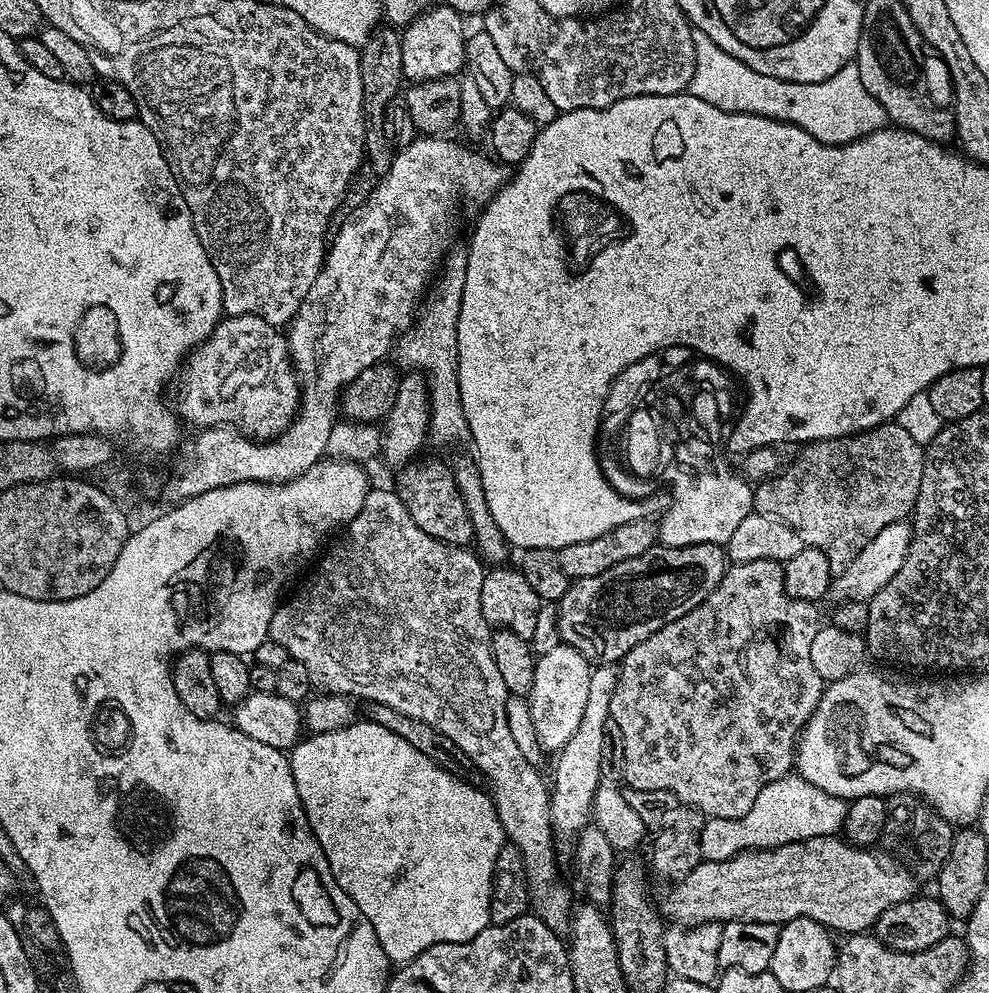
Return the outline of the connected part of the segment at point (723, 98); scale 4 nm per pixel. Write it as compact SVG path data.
M693 31L692 37L696 43L696 65L687 91L702 98L702 102L710 102L710 106L718 106L718 110L781 120L806 130L806 134L814 134L818 142L834 145L849 144L889 123L878 98L871 96L866 86L862 86L862 74L858 74L858 66L854 62L842 66L838 74L822 82L786 82L782 78L770 78L770 74L750 70L746 62L738 62L734 54L726 54L726 50L706 34Z

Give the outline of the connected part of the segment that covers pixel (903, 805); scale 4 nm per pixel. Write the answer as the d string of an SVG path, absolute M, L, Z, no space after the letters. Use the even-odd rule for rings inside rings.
M898 792L887 797L888 817L884 823L882 845L888 852L897 856L913 876L923 878L935 877L940 867L950 854L950 846L954 835L953 825L941 818L935 808L929 808L926 801L912 792Z

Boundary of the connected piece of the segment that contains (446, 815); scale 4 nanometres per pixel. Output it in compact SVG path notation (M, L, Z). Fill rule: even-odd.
M367 718L357 719L342 730L305 735L300 743L291 749L290 759L294 786L298 786L298 798L306 810L306 818L310 822L310 830L314 830L318 846L322 846L322 854L326 854L326 862L330 862L330 874L334 874L338 886L342 886L342 890L346 890L346 894L354 898L358 910L362 910L362 914L374 928L374 934L382 950L393 965L406 964L409 960L418 958L422 950L430 950L430 946L435 944L446 942L461 944L488 927L494 862L506 846L506 837L502 822L496 813L496 806L492 803L491 795L487 791L482 792L476 788L478 786L475 783L438 766L438 762L426 758L426 754L419 752L415 746L410 746L406 738L398 738L394 730L386 730L386 726L373 724Z

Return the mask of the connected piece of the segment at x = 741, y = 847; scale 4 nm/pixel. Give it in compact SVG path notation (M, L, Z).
M798 774L783 776L762 788L754 805L742 818L709 817L700 835L701 855L707 860L722 861L740 852L753 851L759 845L776 848L790 841L803 840L806 836L837 835L843 829L848 805L847 801L826 794L820 787L810 786L810 782Z

